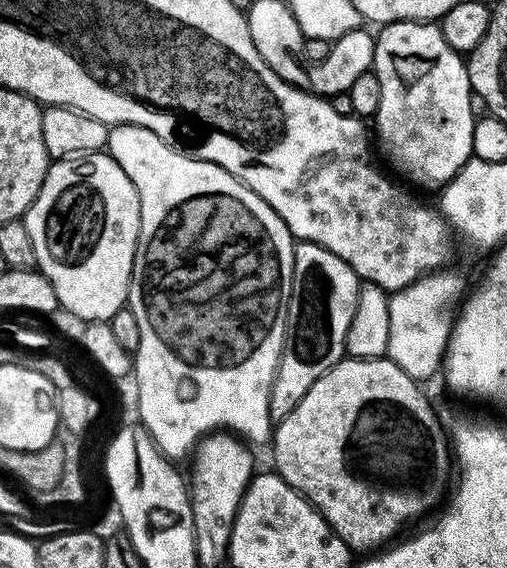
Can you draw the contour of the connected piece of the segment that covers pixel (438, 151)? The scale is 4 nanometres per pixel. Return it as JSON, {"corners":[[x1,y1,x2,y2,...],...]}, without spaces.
{"corners":[[399,20,396,24,389,24,378,29,377,35,375,36,375,62,373,71,375,77,381,82,381,106,379,107,379,115,377,117,379,136,383,139,384,150,391,155,392,166,395,167,401,175,408,176,419,188,436,188,436,190,446,188,447,183,467,165,468,160,472,159,473,156,471,147,473,146,473,130,475,129,477,116,476,113,471,113,473,93,464,57,460,55,460,53,454,52,449,46,449,42,445,42,438,23]]}

